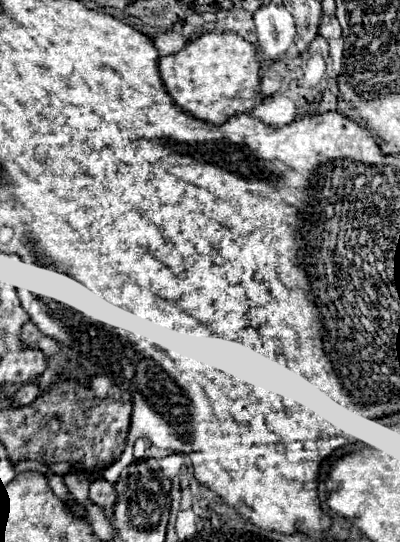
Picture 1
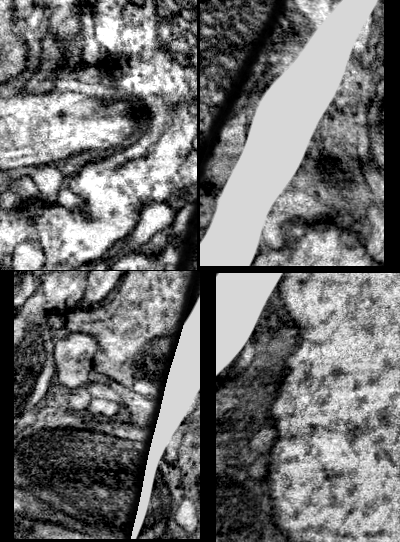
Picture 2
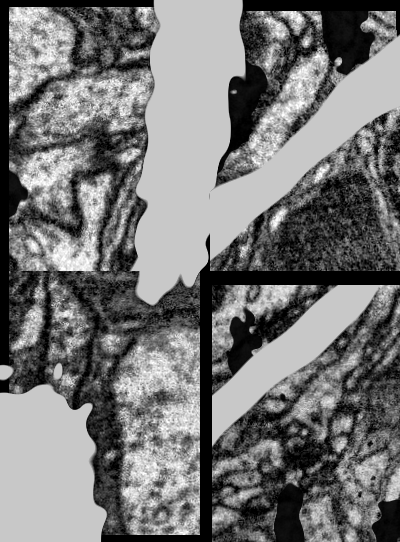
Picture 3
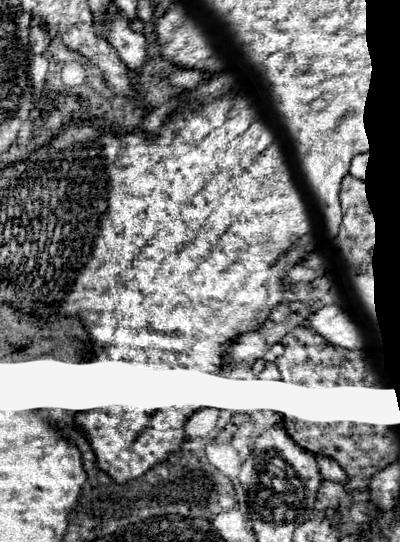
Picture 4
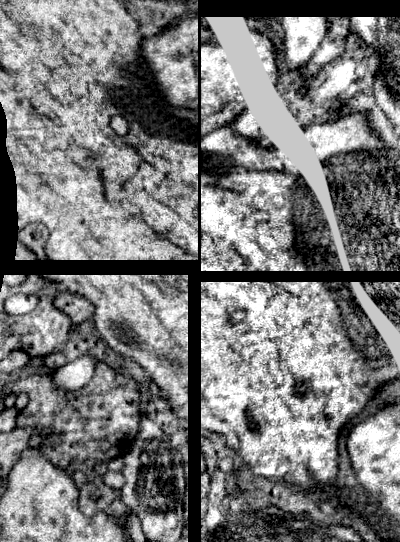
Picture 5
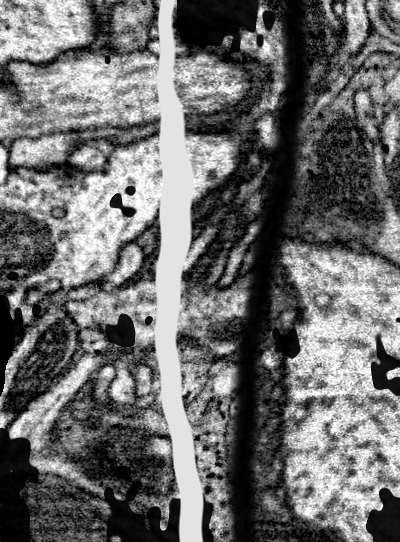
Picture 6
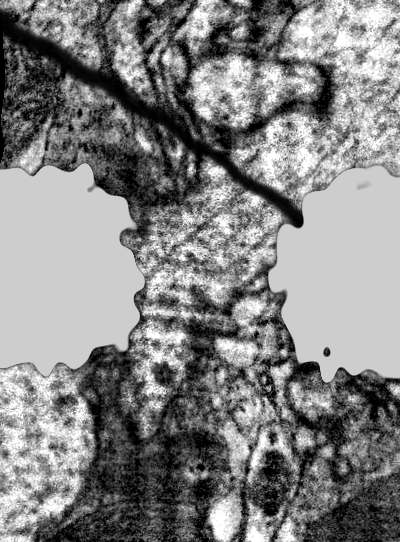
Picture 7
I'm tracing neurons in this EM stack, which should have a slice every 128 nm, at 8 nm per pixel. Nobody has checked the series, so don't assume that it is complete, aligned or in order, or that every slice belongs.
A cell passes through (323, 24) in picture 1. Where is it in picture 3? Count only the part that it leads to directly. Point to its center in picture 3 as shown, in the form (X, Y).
(367, 138)

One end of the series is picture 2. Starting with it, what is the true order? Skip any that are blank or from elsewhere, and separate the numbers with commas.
2, 6, 3, 7, 4, 5, 1

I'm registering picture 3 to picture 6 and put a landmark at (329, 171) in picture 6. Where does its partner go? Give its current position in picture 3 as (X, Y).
(339, 214)

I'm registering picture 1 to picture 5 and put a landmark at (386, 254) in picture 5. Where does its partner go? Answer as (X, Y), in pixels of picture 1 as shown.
(359, 264)

